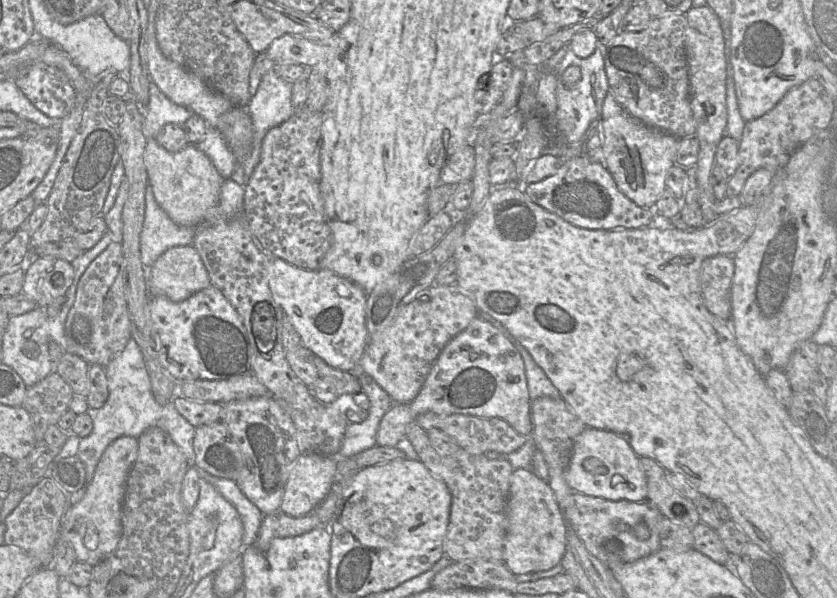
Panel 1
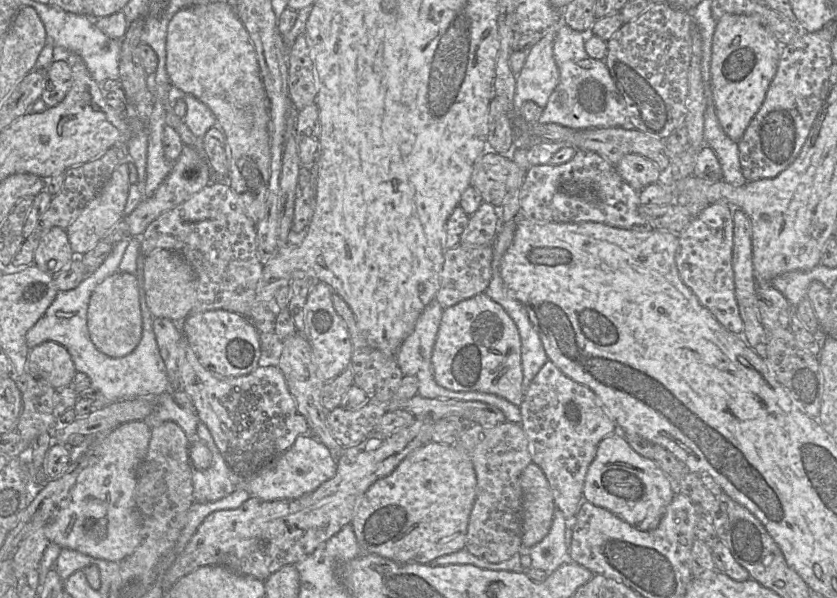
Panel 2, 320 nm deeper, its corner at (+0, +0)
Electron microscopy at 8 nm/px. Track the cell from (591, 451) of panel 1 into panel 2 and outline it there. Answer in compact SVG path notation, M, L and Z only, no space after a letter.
M615 431L597 447L586 473L583 501L610 511L638 530L648 531L658 526L675 493L674 483L658 465L635 452L624 435Z

